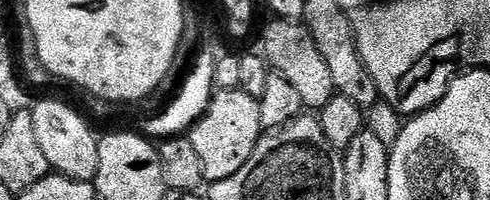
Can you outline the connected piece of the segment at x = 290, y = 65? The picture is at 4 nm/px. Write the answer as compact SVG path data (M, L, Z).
M270 20L262 34L262 46L271 71L284 76L284 80L292 84L293 90L300 95L302 105L307 111L321 112L324 104L328 104L328 100L334 98L334 85L332 76L328 73L328 64L324 64L324 56L320 56L316 40L312 40L308 28L302 22Z

